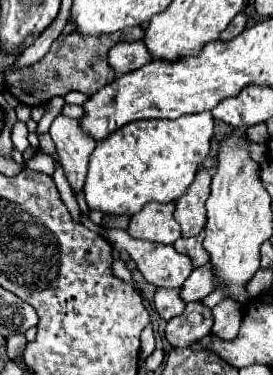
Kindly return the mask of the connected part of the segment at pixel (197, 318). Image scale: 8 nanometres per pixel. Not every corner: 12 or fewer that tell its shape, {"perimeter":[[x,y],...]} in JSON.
{"perimeter":[[202,303],[186,305],[168,321],[172,347],[190,347],[210,335],[212,313]]}

